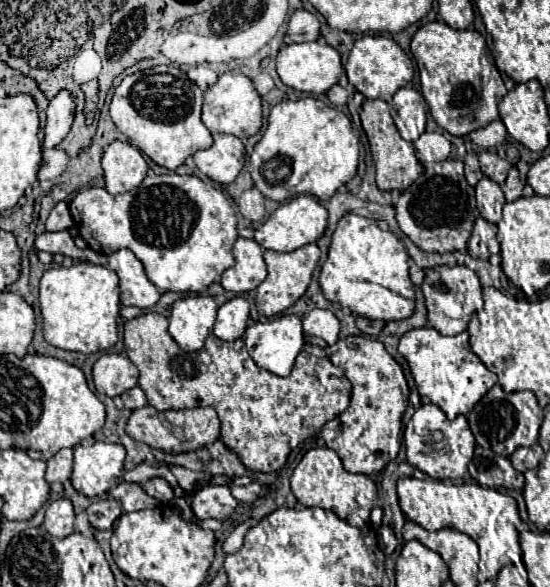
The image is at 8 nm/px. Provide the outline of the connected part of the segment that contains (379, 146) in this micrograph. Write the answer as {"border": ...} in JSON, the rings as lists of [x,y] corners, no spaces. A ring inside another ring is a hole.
{"border":[[[366,100],[360,110],[360,120],[366,130],[370,152],[376,162],[376,184],[380,190],[404,190],[408,188],[420,174],[422,166],[414,154],[412,142],[406,142],[398,128],[394,128],[394,120],[390,116],[390,106],[384,100]]]}

